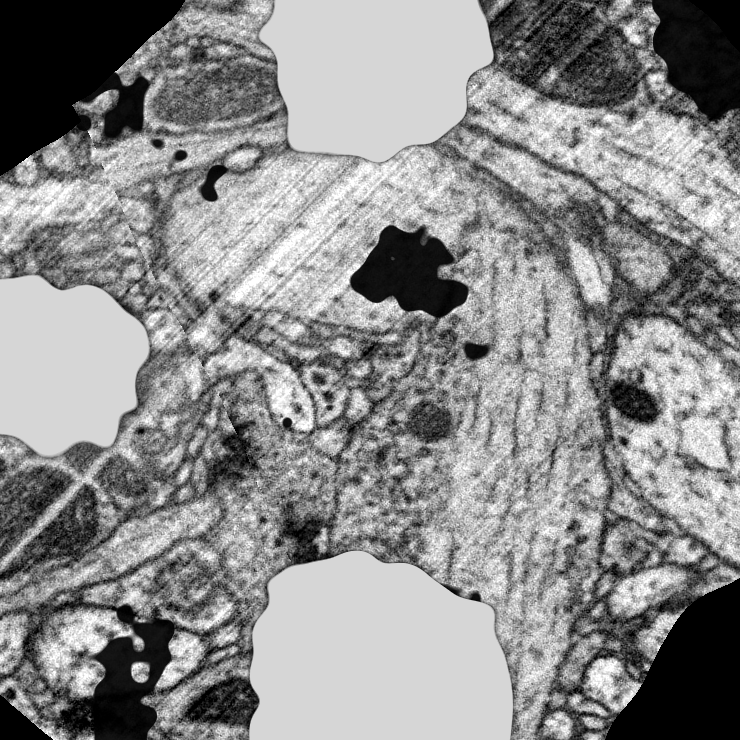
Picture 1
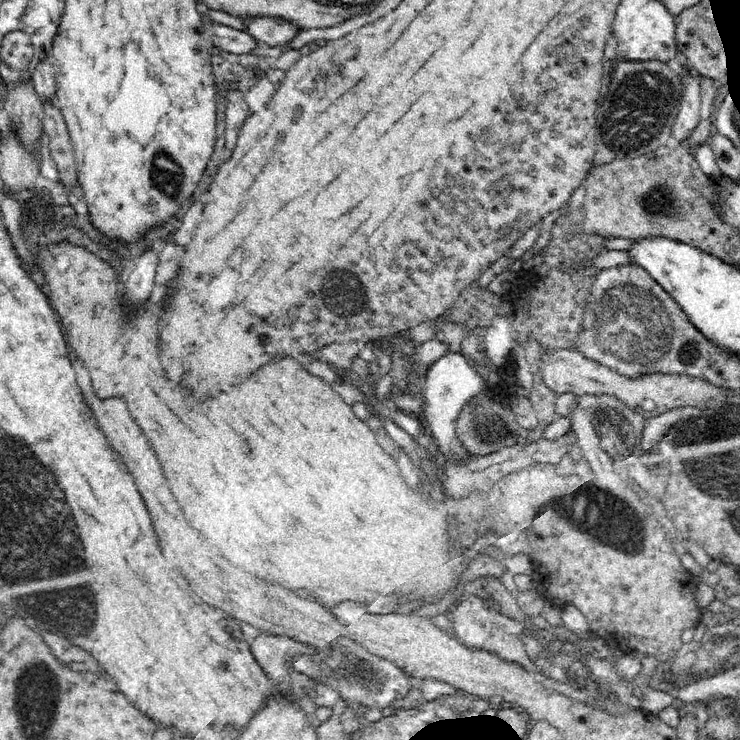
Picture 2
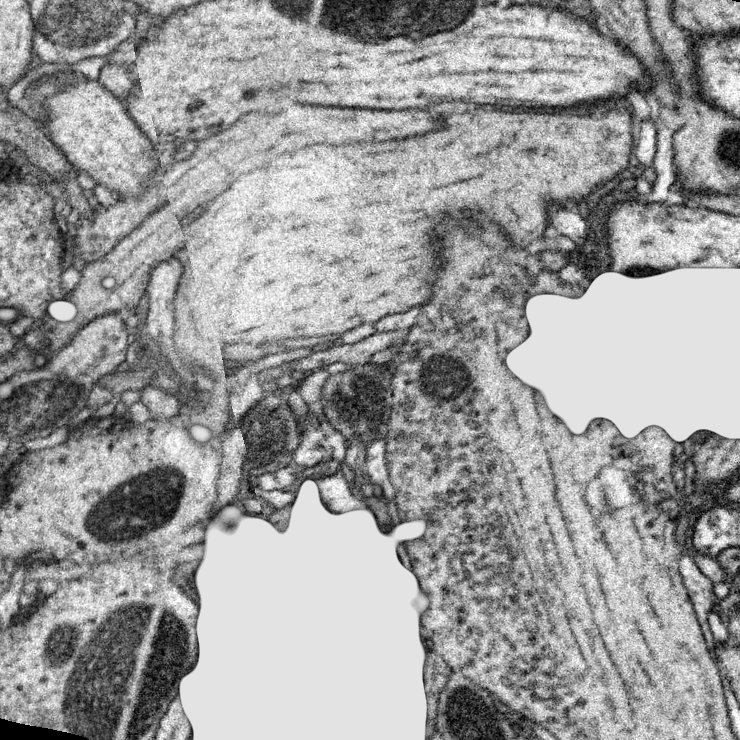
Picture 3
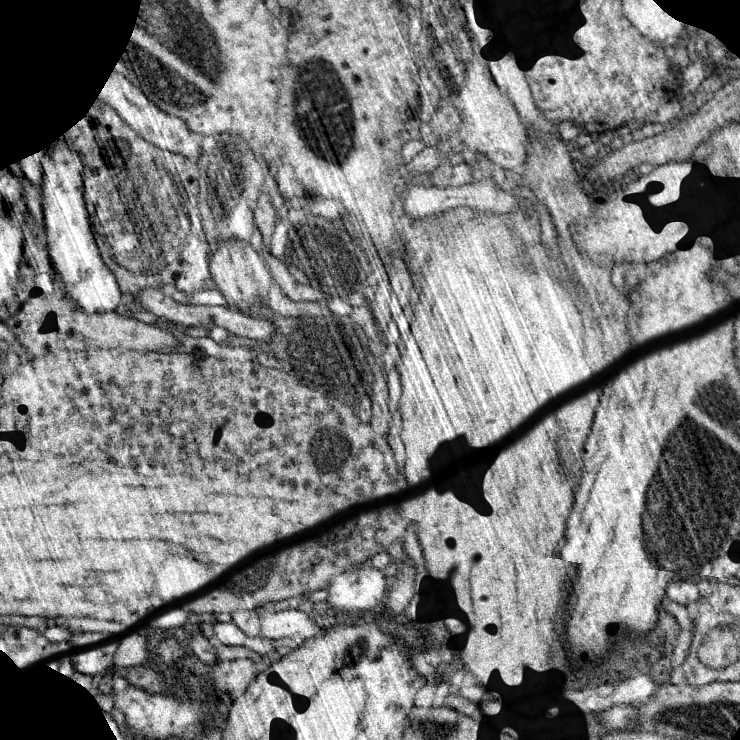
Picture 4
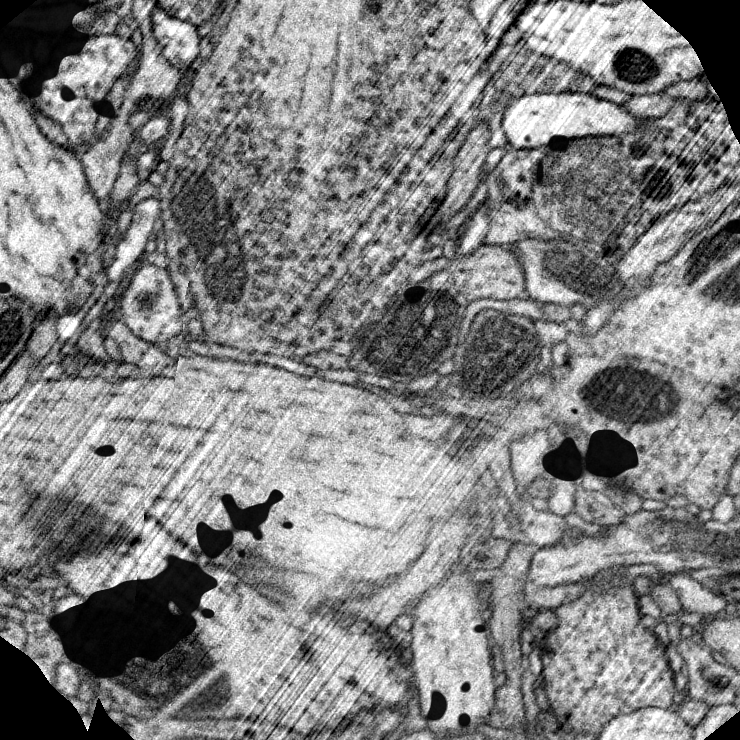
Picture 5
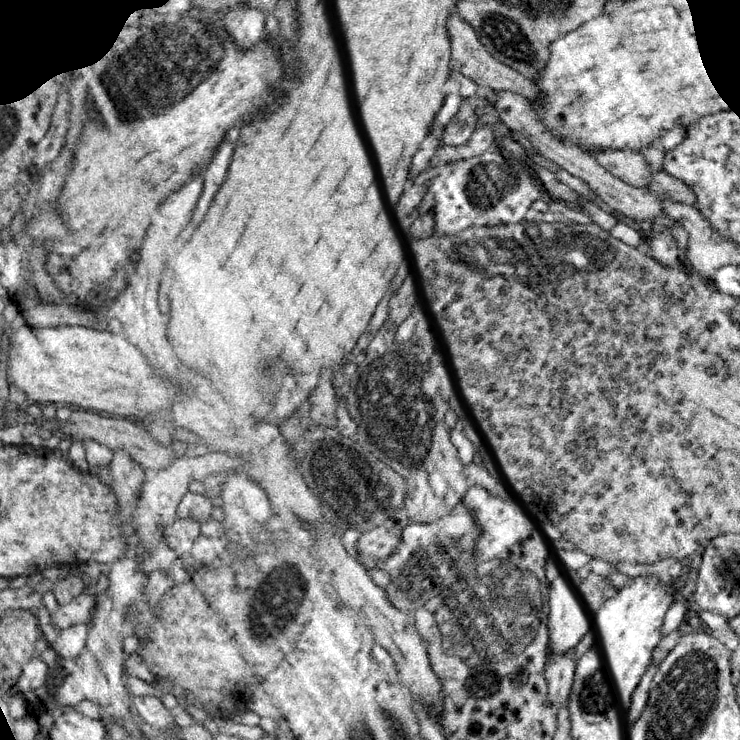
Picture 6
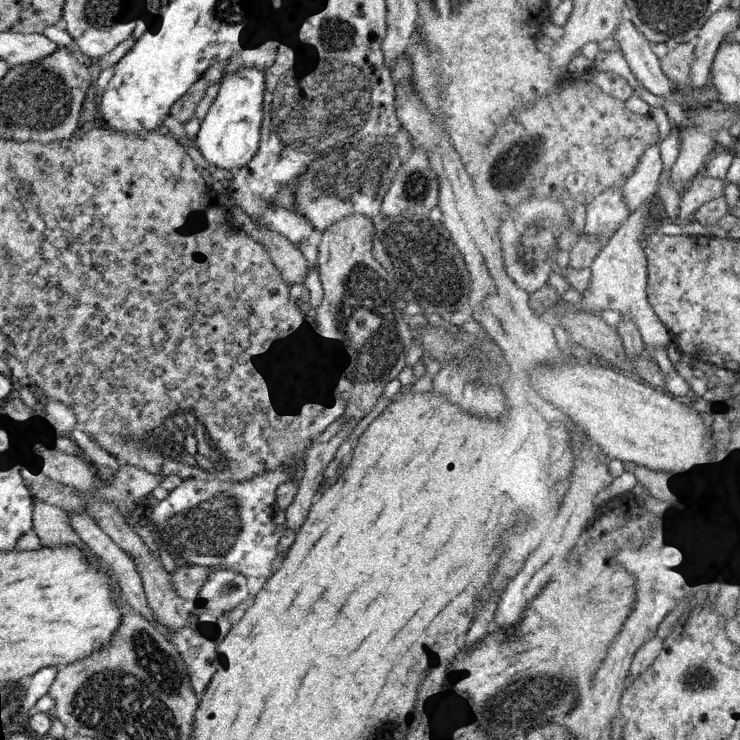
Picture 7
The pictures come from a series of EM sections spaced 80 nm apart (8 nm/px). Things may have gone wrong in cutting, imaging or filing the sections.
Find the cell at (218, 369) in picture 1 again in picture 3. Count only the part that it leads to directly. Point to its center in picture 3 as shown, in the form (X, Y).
(319, 440)

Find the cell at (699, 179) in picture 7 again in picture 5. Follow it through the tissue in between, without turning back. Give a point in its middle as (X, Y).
(696, 599)

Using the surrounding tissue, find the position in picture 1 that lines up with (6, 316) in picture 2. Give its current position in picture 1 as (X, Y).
(687, 201)

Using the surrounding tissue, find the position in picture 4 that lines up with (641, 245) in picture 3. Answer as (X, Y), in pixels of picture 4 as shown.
(393, 658)

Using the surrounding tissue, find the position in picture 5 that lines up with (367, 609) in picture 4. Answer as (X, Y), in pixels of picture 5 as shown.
(126, 306)

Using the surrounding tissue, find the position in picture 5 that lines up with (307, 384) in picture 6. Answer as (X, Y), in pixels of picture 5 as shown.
(410, 424)

